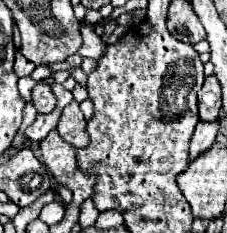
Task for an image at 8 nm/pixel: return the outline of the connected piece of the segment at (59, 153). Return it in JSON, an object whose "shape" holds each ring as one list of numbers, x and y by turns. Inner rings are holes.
{"shape":[[51,130,47,134,47,138,43,138,39,142,39,150,41,150,43,164,51,172,53,180,57,180,59,184,67,186,73,192,73,204,69,204,69,206,73,206,75,210,79,210,79,206,83,204,83,200,91,198,91,194,93,194,95,176,89,174,89,180,87,180,87,174,83,174,77,168,75,148,69,146,57,134,57,130]]}

